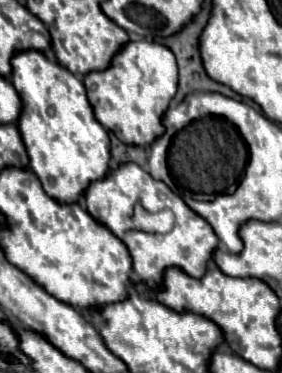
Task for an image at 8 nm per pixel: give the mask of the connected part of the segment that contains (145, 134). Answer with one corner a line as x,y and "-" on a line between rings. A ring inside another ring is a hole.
128,41
112,57
104,71
84,75
84,87
94,105
96,119
126,145
150,145
162,135
162,111
178,89
178,65
174,53
156,41

